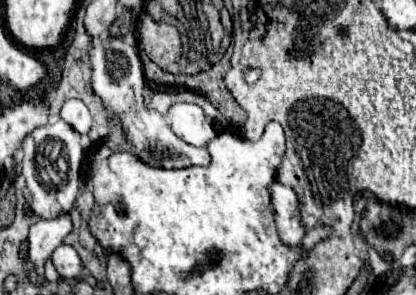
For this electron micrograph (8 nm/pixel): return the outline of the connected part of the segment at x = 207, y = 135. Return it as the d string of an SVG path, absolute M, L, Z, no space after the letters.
M195 103L171 105L169 121L173 133L191 145L207 145L217 135L213 121Z

